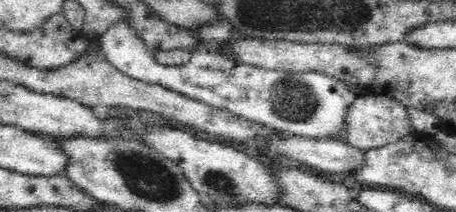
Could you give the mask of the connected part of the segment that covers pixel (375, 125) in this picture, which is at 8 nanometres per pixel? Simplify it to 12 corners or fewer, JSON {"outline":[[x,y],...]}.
{"outline":[[356,96],[347,144],[365,150],[419,137],[409,110]]}

